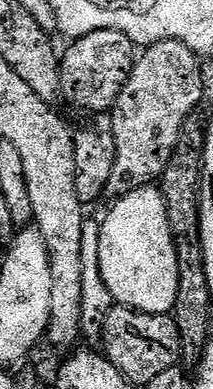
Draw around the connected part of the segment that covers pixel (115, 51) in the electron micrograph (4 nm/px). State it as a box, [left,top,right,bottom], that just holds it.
[60,29,136,113]

